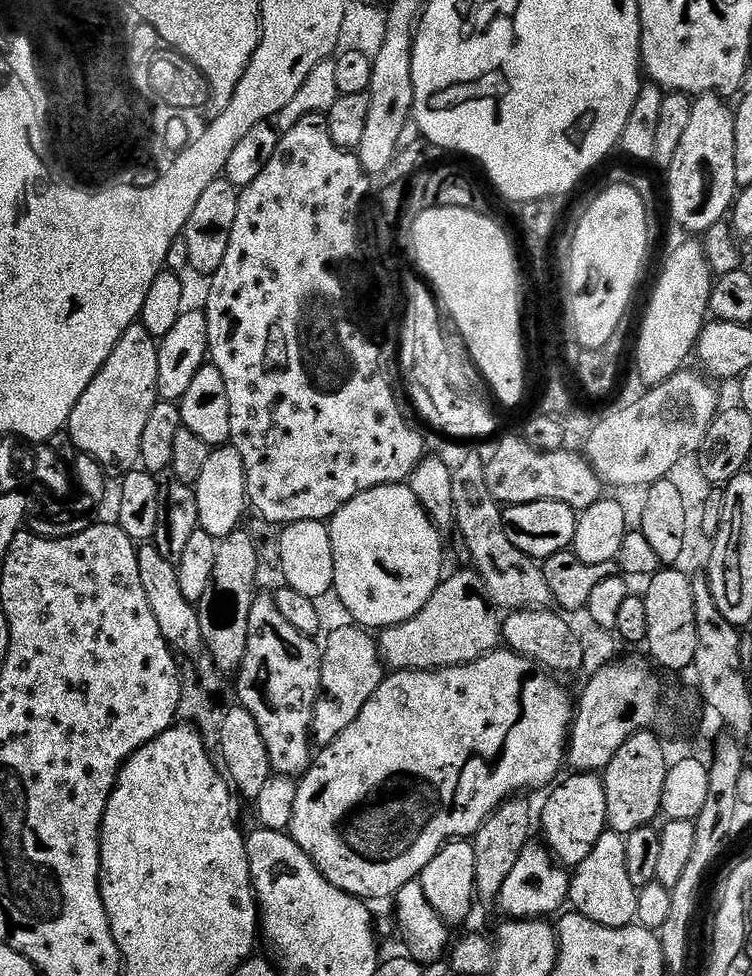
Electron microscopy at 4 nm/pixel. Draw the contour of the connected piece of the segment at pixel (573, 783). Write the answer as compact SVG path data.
M572 774L569 777L565 784L557 783L547 793L548 801L538 812L538 824L544 827L542 840L548 851L559 863L575 866L586 858L586 854L590 854L590 850L594 850L594 842L598 842L608 828L608 819L603 779L596 774Z

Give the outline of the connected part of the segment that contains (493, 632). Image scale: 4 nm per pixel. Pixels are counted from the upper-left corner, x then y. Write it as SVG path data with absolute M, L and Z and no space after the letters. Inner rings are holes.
M475 570L456 572L450 576L441 579L438 590L434 590L430 602L426 602L426 606L422 606L422 610L418 610L414 618L396 624L392 628L385 628L379 633L380 659L389 669L397 672L434 672L438 668L469 664L501 647L502 616L489 600L482 577Z

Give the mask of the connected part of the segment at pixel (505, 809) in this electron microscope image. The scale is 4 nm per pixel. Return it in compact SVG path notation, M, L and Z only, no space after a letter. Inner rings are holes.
M513 798L504 801L490 819L477 830L474 837L474 870L476 871L476 895L482 901L499 901L500 891L506 883L510 870L514 870L514 862L522 854L522 850L533 839L534 808L524 798Z

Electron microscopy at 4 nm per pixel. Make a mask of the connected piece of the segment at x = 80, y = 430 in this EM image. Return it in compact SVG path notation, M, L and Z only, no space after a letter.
M137 322L132 324L122 334L118 346L106 358L106 362L98 370L98 374L90 382L88 389L78 398L74 410L70 414L66 425L67 435L80 454L93 456L101 465L108 464L122 468L121 470L135 469L140 461L140 447L142 434L158 401L158 354L160 346L157 337L150 334L144 325Z

